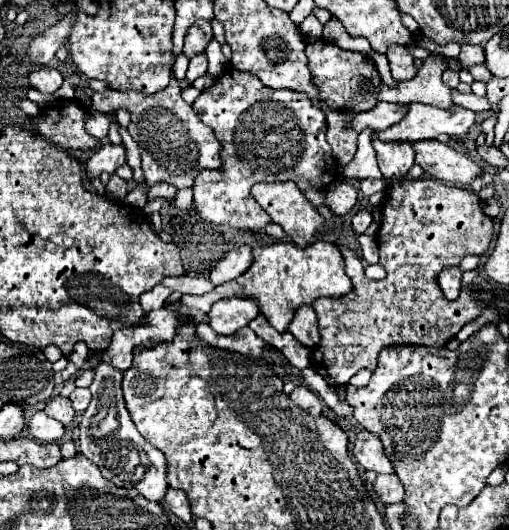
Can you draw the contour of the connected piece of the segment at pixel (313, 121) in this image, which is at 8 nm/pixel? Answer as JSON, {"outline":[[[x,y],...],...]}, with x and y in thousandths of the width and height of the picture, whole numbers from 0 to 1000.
{"outline":[[[448,132],[420,162],[397,170],[377,204],[436,272],[432,321],[405,321],[413,332],[393,325],[381,343],[381,392],[393,415],[472,434],[519,434],[534,415],[495,374],[491,355],[499,347],[574,340],[601,358],[656,343],[660,302],[652,302],[652,283],[640,268],[640,219],[597,177],[534,170],[487,136]]]}

